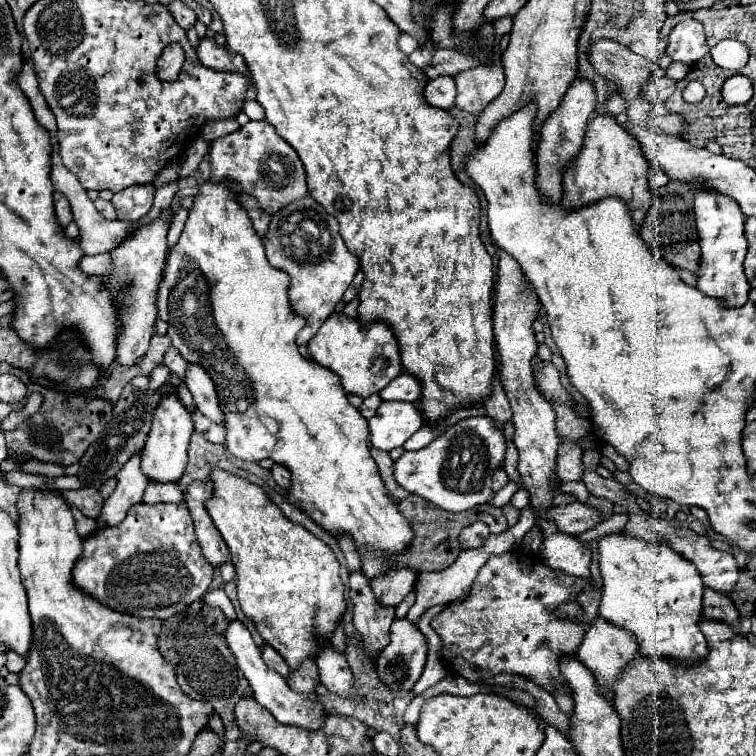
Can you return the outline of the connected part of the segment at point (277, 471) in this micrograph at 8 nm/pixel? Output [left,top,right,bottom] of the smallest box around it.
[271,464,291,490]

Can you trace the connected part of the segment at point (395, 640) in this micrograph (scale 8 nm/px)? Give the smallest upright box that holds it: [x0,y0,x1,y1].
[375,618,427,694]

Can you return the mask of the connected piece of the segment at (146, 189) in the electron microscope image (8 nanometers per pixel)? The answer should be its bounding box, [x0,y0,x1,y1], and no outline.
[111,184,155,222]

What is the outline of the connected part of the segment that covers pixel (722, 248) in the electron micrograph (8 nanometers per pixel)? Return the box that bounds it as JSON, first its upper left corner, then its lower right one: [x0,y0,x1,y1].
[691,186,749,308]

